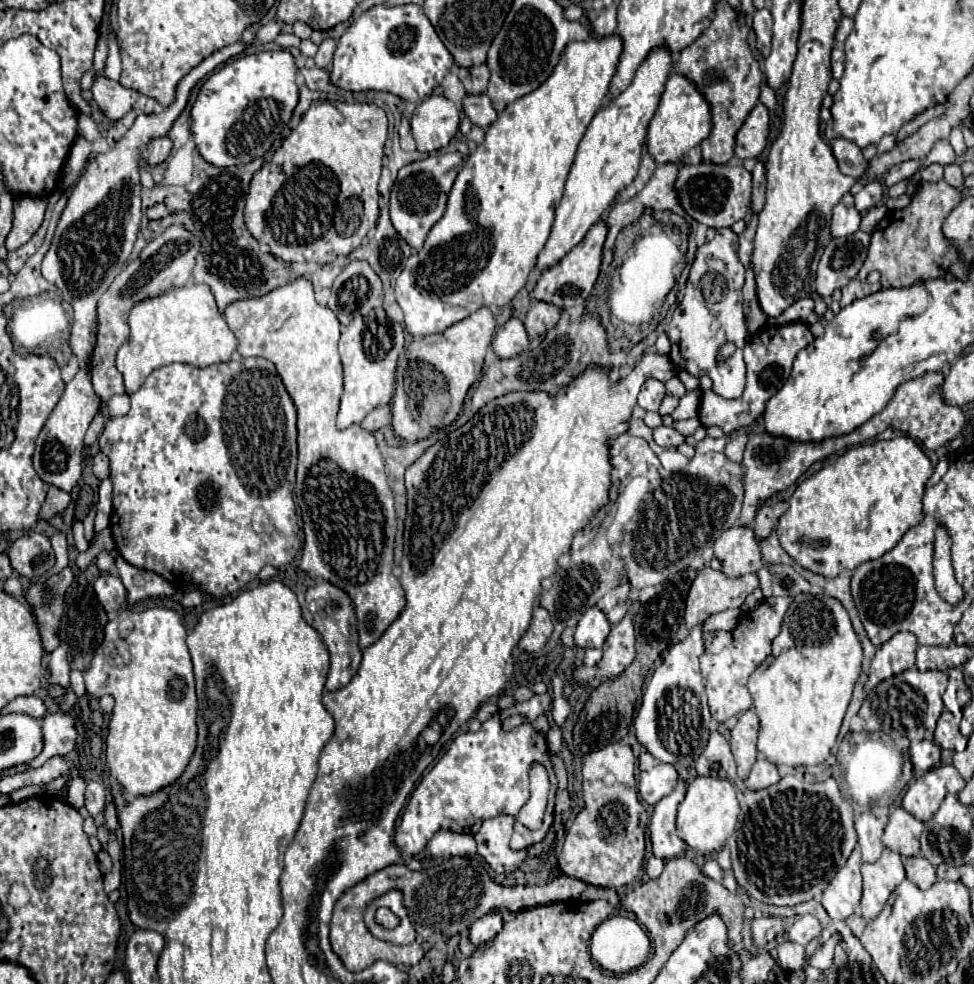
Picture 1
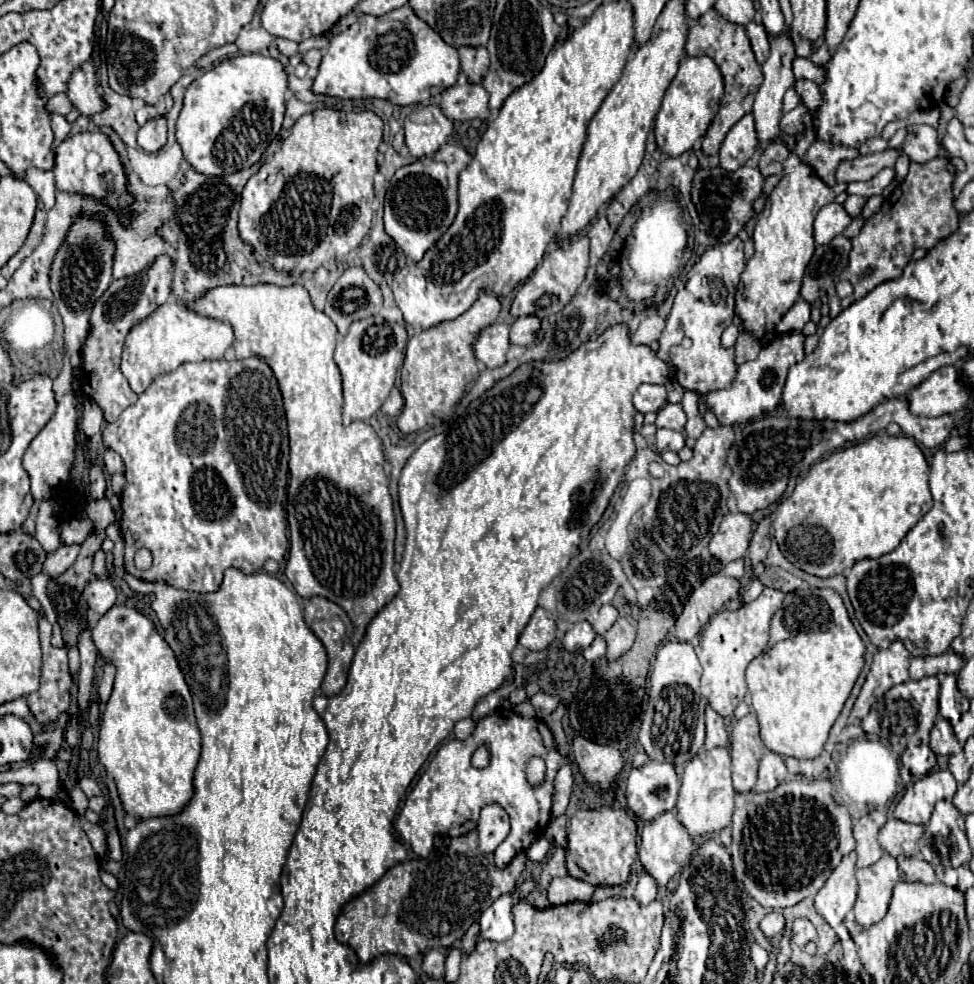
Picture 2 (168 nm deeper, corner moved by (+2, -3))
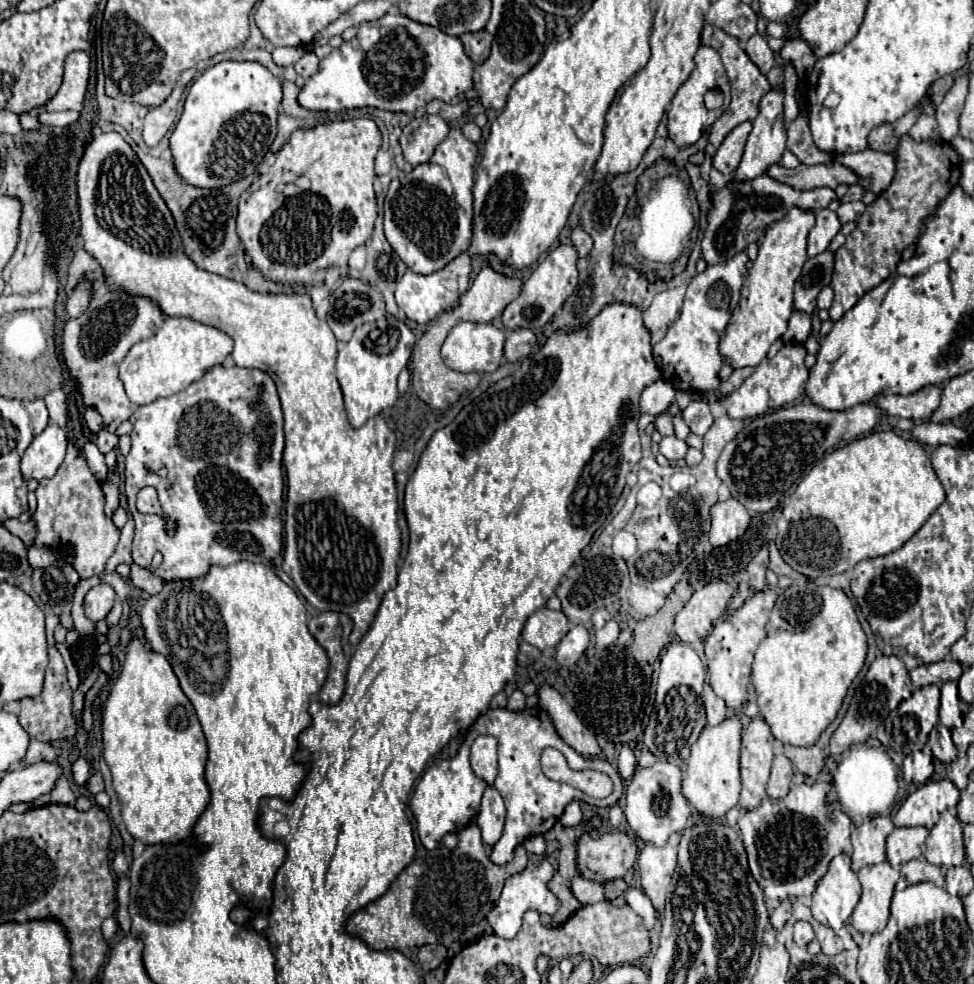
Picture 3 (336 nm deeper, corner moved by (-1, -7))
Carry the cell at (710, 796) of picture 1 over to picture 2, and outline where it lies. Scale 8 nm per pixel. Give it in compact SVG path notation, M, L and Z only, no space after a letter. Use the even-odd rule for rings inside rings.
M714 748L708 752L700 752L698 758L692 758L682 776L680 796L676 802L676 812L680 824L692 838L714 836L722 832L722 828L732 824L734 812L734 788L730 778L730 752L726 748Z

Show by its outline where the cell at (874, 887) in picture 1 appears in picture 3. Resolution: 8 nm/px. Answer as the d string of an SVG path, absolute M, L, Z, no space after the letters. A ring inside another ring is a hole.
M881 862L861 868L857 876L863 886L863 894L853 910L851 924L861 934L881 932L889 918L889 902L899 880L899 870L895 870L889 862Z

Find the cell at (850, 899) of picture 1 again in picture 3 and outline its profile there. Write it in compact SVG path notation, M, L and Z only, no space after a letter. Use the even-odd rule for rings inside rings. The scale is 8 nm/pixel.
M847 854L835 856L813 892L813 918L833 930L839 930L849 920L859 896L861 884L857 874L851 870L851 858Z

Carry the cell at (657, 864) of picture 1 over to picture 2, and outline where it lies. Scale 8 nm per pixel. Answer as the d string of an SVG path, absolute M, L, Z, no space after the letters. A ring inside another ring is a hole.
M644 872L644 874L640 876L638 886L636 886L636 892L634 892L636 900L638 900L642 906L646 906L646 904L650 904L650 902L656 898L656 894L658 894L656 880L654 880L648 872Z

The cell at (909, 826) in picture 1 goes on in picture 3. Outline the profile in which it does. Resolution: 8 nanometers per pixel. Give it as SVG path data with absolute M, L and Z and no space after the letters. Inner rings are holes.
M895 828L895 832L887 838L887 860L893 868L919 858L925 850L927 828Z

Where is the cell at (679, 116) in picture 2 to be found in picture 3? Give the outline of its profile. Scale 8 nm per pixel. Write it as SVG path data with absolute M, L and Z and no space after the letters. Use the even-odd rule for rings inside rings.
M701 46L695 54L695 70L691 72L691 76L687 78L687 82L677 90L673 102L671 102L671 108L669 108L669 124L667 124L667 130L669 130L669 136L671 140L679 146L679 148L687 148L691 144L695 144L701 134L723 114L723 108L729 104L729 80L727 80L727 74L725 74L725 68L721 64L721 58L717 54L715 48L711 46ZM709 90L721 90L725 94L725 104L719 108L719 110L707 110L705 104L703 104L703 96L705 92Z

